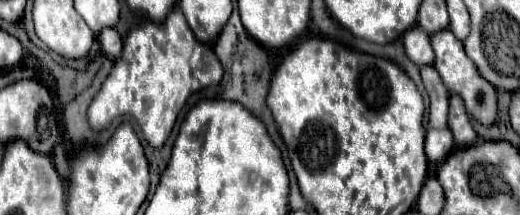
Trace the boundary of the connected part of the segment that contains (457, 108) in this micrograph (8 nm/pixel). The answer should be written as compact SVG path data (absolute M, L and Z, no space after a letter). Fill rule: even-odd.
M451 95L451 101L449 101L447 125L449 125L449 131L453 133L453 139L459 147L471 147L477 141L477 133L473 131L467 111L463 109L463 101L459 101L455 95Z

